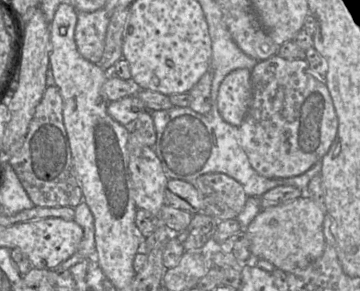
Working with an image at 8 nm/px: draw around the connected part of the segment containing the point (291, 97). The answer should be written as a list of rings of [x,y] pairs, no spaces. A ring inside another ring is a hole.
[[[275,54],[252,69],[253,96],[240,128],[240,145],[251,166],[267,178],[302,175],[327,154],[338,135],[339,119],[325,81],[314,75],[306,59],[285,59]]]

